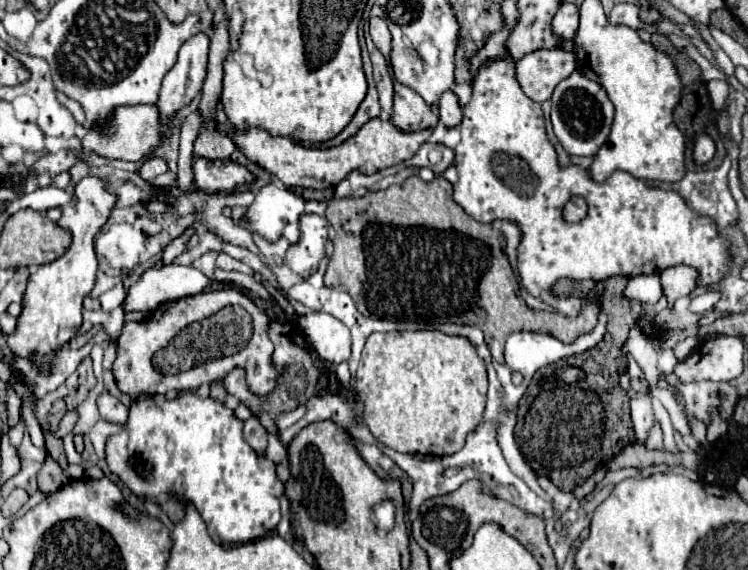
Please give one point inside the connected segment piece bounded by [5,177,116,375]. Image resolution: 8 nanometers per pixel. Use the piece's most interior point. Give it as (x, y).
(51, 315)

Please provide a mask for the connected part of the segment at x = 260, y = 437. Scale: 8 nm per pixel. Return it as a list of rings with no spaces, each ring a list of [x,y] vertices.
[[[250,417],[248,421],[244,421],[244,439],[248,441],[248,445],[250,445],[256,453],[264,455],[264,449],[266,449],[266,445],[268,445],[268,433],[266,433],[266,429],[262,427],[262,423],[258,421],[258,417]]]

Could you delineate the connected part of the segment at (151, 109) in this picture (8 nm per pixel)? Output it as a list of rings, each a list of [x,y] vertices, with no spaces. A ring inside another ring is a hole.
[[[134,105],[134,107],[118,107],[114,111],[112,123],[108,131],[102,129],[90,129],[84,137],[82,137],[82,147],[104,155],[108,159],[124,159],[124,161],[140,161],[142,157],[150,155],[158,143],[160,143],[160,135],[164,135],[168,129],[168,125],[160,123],[160,115],[156,105]]]

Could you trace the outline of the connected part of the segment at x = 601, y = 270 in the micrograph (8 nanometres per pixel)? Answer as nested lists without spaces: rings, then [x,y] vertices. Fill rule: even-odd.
[[[498,59],[494,63],[488,63],[484,67],[480,67],[474,83],[472,83],[472,101],[468,105],[462,107],[464,111],[464,119],[460,123],[460,129],[462,129],[462,141],[458,143],[456,147],[456,169],[458,169],[458,183],[454,185],[454,201],[470,215],[474,217],[476,221],[480,223],[492,223],[496,219],[504,219],[504,221],[510,221],[510,223],[516,223],[520,233],[522,233],[522,239],[520,239],[520,247],[518,247],[518,271],[520,271],[520,279],[522,279],[522,285],[528,289],[528,293],[532,297],[538,297],[540,301],[544,301],[546,305],[550,305],[552,309],[556,309],[558,313],[562,315],[568,315],[568,317],[578,317],[580,311],[582,311],[582,301],[576,299],[576,297],[570,297],[570,299],[556,299],[552,297],[550,293],[550,287],[558,281],[558,279],[608,279],[608,277],[616,277],[616,275],[622,275],[622,277],[636,277],[636,275],[650,275],[650,273],[662,273],[664,269],[668,267],[674,267],[674,265],[688,265],[688,267],[694,267],[700,275],[696,279],[696,285],[698,287],[708,287],[708,285],[716,285],[720,283],[724,277],[728,277],[728,271],[730,271],[730,265],[732,265],[732,253],[730,253],[730,241],[720,233],[720,229],[716,227],[716,223],[712,221],[712,217],[706,217],[706,215],[700,215],[696,211],[692,211],[686,201],[676,193],[676,191],[664,191],[664,189],[658,189],[658,187],[648,187],[644,181],[632,177],[630,173],[624,173],[624,171],[614,171],[606,181],[602,183],[596,183],[588,169],[582,169],[578,165],[572,165],[572,167],[560,167],[558,165],[558,155],[556,155],[556,149],[554,145],[548,141],[548,135],[546,135],[546,127],[544,127],[544,115],[542,115],[542,107],[540,103],[534,103],[532,99],[526,97],[526,93],[520,89],[520,83],[516,81],[516,73],[514,73],[514,61],[506,61],[506,59]],[[570,197],[584,197],[590,211],[588,211],[588,217],[582,219],[580,223],[566,223],[564,217],[562,217],[562,209],[564,205],[568,203]]]

